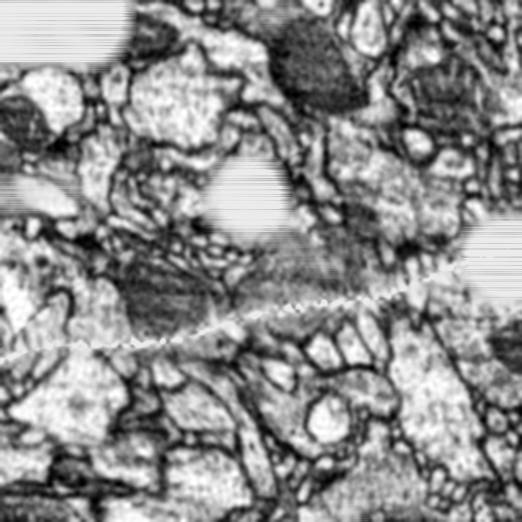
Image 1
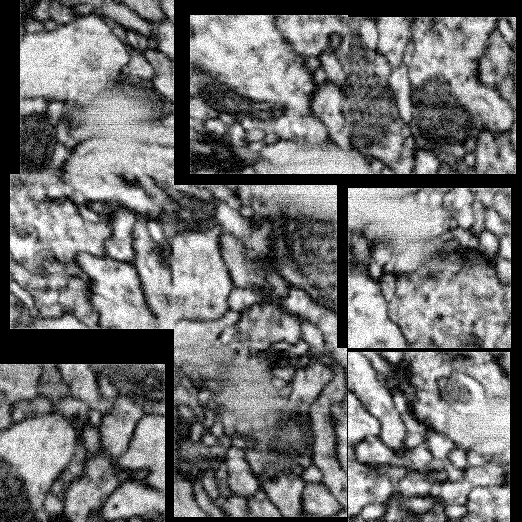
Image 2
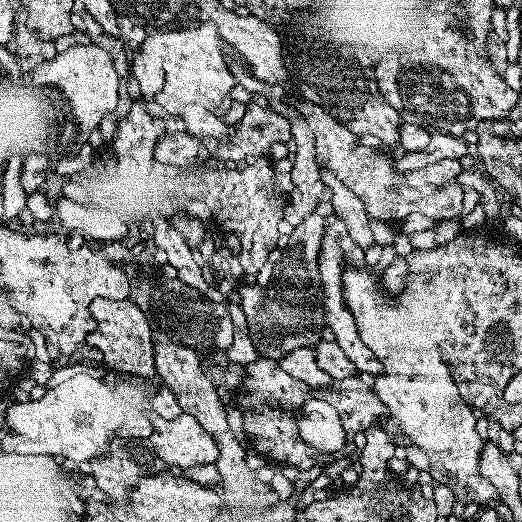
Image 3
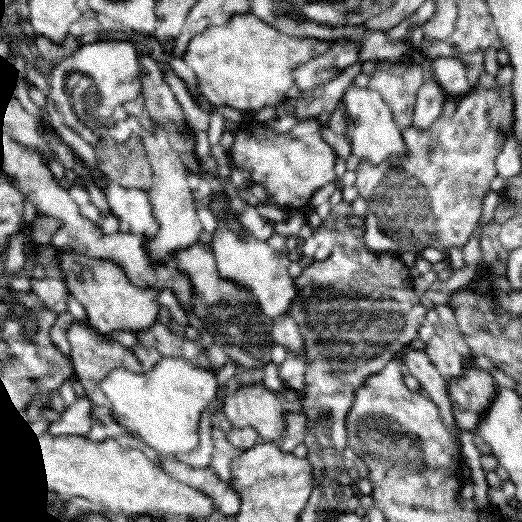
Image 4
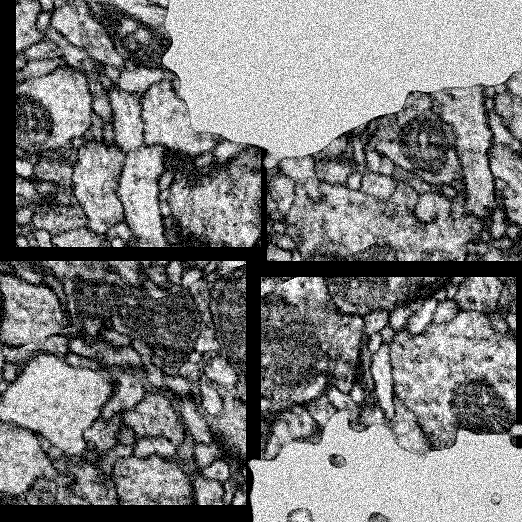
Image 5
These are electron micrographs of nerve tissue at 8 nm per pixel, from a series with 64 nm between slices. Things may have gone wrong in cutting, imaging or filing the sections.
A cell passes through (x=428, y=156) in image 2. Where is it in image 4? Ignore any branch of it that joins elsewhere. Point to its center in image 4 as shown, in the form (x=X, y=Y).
(x=428, y=104)

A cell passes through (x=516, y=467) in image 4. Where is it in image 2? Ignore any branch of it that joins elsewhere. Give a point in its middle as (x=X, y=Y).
(x=227, y=63)

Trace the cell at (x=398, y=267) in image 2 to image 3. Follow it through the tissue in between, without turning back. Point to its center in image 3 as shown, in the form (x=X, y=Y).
(x=424, y=240)

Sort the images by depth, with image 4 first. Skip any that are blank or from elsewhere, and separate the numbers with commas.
4, 5, 1, 3, 2

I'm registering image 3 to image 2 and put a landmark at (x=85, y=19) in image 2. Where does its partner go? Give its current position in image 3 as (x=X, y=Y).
(x=73, y=381)

